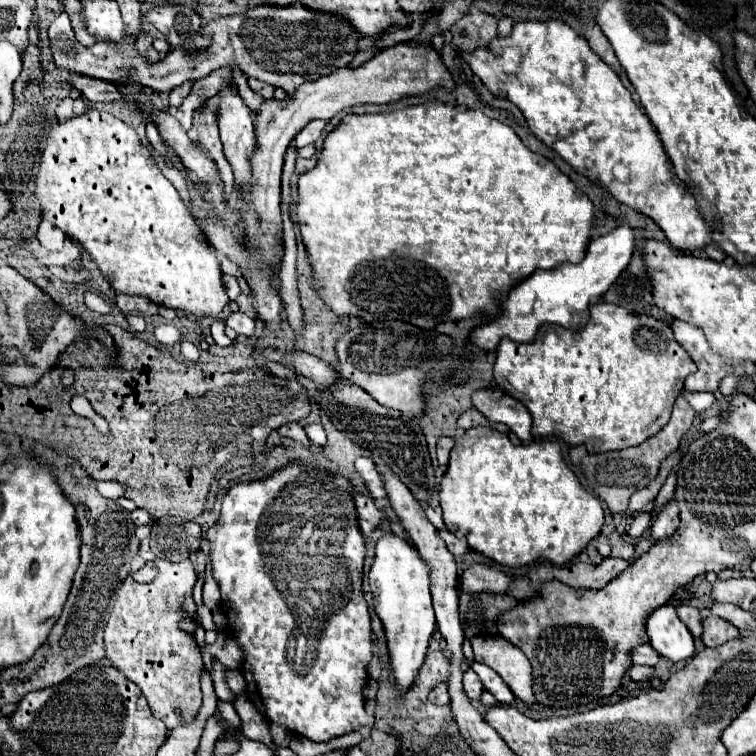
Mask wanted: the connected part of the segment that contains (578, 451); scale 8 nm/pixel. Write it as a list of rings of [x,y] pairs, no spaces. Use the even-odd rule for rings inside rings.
[[[679,396],[673,404],[671,420],[661,428],[659,434],[651,436],[643,444],[625,448],[621,452],[617,450],[617,452],[603,452],[603,454],[589,454],[583,446],[573,446],[569,452],[569,460],[571,460],[571,464],[575,464],[583,470],[587,484],[597,492],[597,496],[601,496],[601,500],[607,502],[609,510],[613,514],[623,514],[627,510],[631,494],[645,488],[651,480],[655,480],[655,476],[659,474],[661,462],[679,448],[679,440],[691,428],[693,418],[695,418],[695,410],[687,404],[687,400],[683,396]]]

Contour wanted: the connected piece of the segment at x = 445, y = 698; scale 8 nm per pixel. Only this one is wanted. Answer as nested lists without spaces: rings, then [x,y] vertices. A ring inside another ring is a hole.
[[[439,682],[431,692],[429,692],[429,700],[433,704],[439,704],[439,706],[445,706],[449,704],[449,692],[447,692],[447,684],[445,682]]]

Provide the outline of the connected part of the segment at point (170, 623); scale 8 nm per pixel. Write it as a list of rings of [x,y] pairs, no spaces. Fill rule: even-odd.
[[[155,560],[155,564],[159,566],[159,574],[153,580],[153,584],[139,584],[133,580],[133,576],[127,576],[123,580],[117,592],[117,602],[111,610],[105,628],[105,646],[111,664],[141,688],[153,716],[159,716],[159,720],[163,720],[167,728],[179,728],[179,724],[193,722],[197,712],[201,710],[201,688],[199,688],[199,676],[203,668],[201,652],[193,634],[187,634],[179,628],[179,620],[189,616],[187,612],[183,612],[183,598],[193,592],[197,574],[189,560],[183,560],[179,564]]]

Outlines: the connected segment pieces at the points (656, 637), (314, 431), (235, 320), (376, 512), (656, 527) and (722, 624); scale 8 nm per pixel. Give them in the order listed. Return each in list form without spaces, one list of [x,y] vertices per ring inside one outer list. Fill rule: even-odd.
[[[673,604],[655,608],[645,620],[649,644],[667,660],[683,662],[693,656],[693,636],[687,626],[679,620]]]
[[[307,424],[305,426],[305,434],[307,434],[311,444],[317,444],[317,446],[325,446],[327,444],[327,436],[325,436],[325,430],[323,430],[321,424]]]
[[[235,312],[235,314],[229,314],[225,324],[229,328],[233,328],[237,334],[245,334],[245,336],[253,336],[255,332],[255,320],[243,312]]]
[[[355,494],[355,502],[357,502],[357,512],[359,512],[361,532],[363,532],[363,536],[369,536],[373,530],[377,530],[383,524],[387,514],[375,504],[375,500],[371,496]]]
[[[669,500],[651,526],[651,542],[661,542],[669,538],[677,530],[677,526],[679,526],[679,508],[675,500]]]
[[[707,616],[703,620],[703,644],[709,646],[709,648],[715,648],[715,646],[721,646],[725,644],[727,640],[733,640],[739,636],[739,630],[729,624],[727,620],[723,618],[717,618],[717,616]]]

